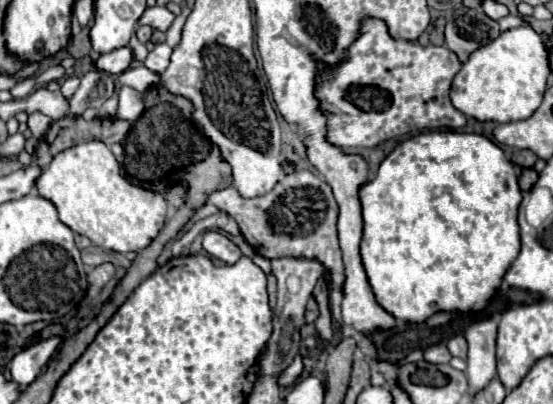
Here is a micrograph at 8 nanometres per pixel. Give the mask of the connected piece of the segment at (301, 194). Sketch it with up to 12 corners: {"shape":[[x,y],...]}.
{"shape":[[310,170],[208,198],[264,258],[318,260],[344,294],[338,204]]}

